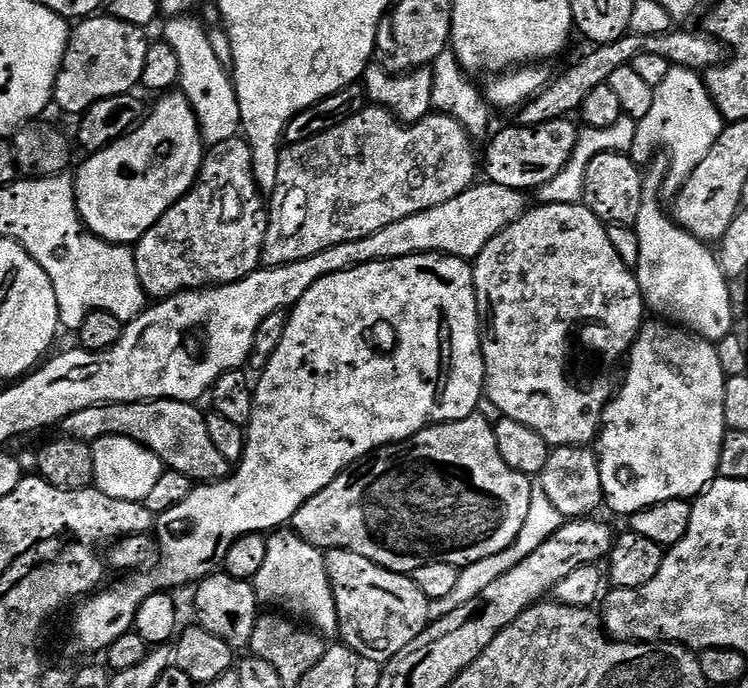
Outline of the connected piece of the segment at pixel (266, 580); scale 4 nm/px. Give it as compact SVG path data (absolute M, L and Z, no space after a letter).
M276 530L268 536L266 559L250 583L258 604L265 609L279 610L311 626L325 638L335 637L339 633L340 619L330 578L326 574L324 552L303 540L295 530Z

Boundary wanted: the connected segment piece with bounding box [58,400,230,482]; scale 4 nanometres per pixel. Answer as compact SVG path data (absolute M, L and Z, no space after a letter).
M143 400L133 404L95 404L86 406L86 410L78 410L78 414L70 414L60 421L58 428L65 437L76 437L89 445L107 436L125 436L154 453L165 469L186 474L194 482L211 482L226 480L230 475L230 461L222 458L210 439L210 430L205 413L200 413L195 403L187 404L181 400Z

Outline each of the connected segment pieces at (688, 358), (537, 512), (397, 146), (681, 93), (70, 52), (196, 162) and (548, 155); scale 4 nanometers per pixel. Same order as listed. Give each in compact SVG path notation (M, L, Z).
M652 318L645 323L632 344L632 351L628 364L628 377L623 377L618 391L613 395L611 402L604 408L604 419L598 433L598 455L600 458L600 473L602 474L602 490L604 491L604 504L612 507L618 515L631 518L638 510L646 510L658 502L670 502L671 500L687 500L700 495L713 480L717 479L720 471L720 455L722 454L722 442L724 433L729 426L726 422L726 382L728 377L722 370L722 362L718 362L718 347L713 341L703 340L679 326L673 326L660 318Z
M533 485L531 490L530 511L527 514L526 522L523 523L522 530L518 534L518 538L508 548L504 548L498 554L491 555L490 558L484 558L480 562L468 564L467 567L461 569L459 580L452 594L445 598L434 599L428 604L428 617L431 621L441 620L448 614L452 614L458 610L460 606L472 602L474 598L486 590L492 582L496 582L502 575L508 573L522 559L528 558L534 550L538 550L546 542L546 538L553 536L564 523L564 517L558 514L553 504L546 498L546 492L540 485Z
M369 106L364 108L354 118L346 118L342 126L334 126L334 130L326 130L326 134L318 134L318 138L310 138L310 142L289 144L280 153L278 166L278 182L276 191L271 193L268 208L268 230L264 243L263 263L269 268L277 268L290 262L298 262L302 258L310 258L314 254L322 254L322 250L330 250L330 246L338 246L342 242L358 242L358 238L366 238L377 233L392 222L402 222L402 218L410 218L410 214L418 214L422 210L430 210L434 206L442 206L442 202L450 202L458 194L462 194L478 180L478 148L468 132L453 116L433 114L416 124L401 124L396 117L391 116L384 108Z
M673 66L670 74L666 74L665 81L655 90L654 106L650 106L650 114L646 118L639 120L639 128L628 155L636 164L646 166L656 153L667 150L669 168L662 190L665 195L672 196L680 192L690 174L710 154L711 147L721 136L726 124L703 77L689 68Z
M107 14L81 19L71 29L68 49L56 75L55 107L82 114L94 102L102 102L102 98L131 93L135 89L132 87L140 84L142 65L146 62L150 40L144 36L147 36L145 29Z
M164 94L159 97L160 100L156 105L151 105L150 111L141 120L138 127L126 133L120 139L115 140L109 148L103 148L100 152L93 152L87 157L88 161L80 168L80 173L75 173L76 182L76 205L80 211L80 217L84 219L84 225L90 229L95 236L101 236L110 244L126 244L135 245L146 234L146 230L150 230L150 226L154 226L154 222L158 222L158 218L162 218L162 214L166 214L166 210L170 206L174 206L174 202L178 202L186 193L190 191L196 184L196 179L200 176L200 167L204 165L204 157L206 155L206 145L201 136L199 120L195 116L194 110L191 108L190 102L183 94Z
M571 119L551 120L545 124L520 124L516 128L504 128L487 141L488 149L482 152L482 172L489 181L498 186L513 188L527 193L528 188L539 190L572 160L578 128Z

